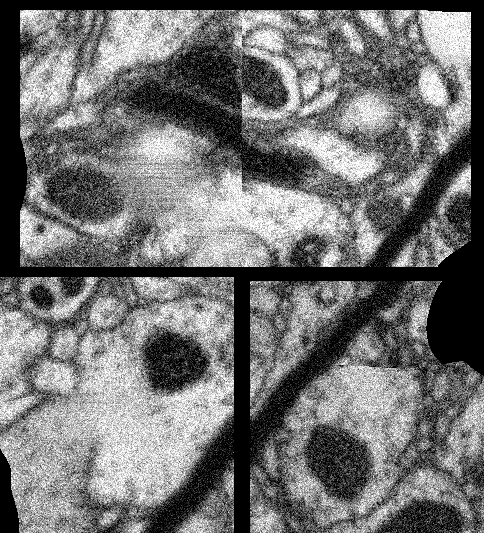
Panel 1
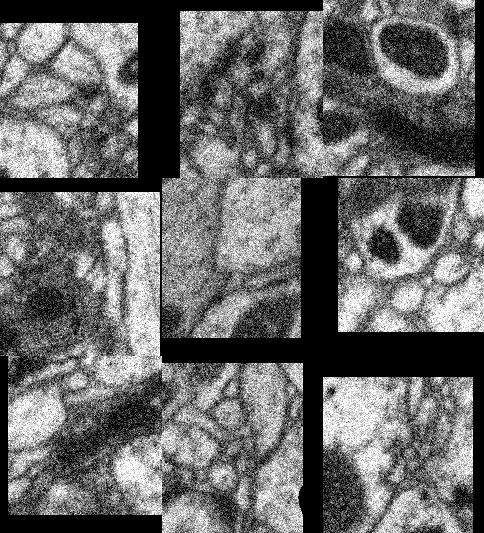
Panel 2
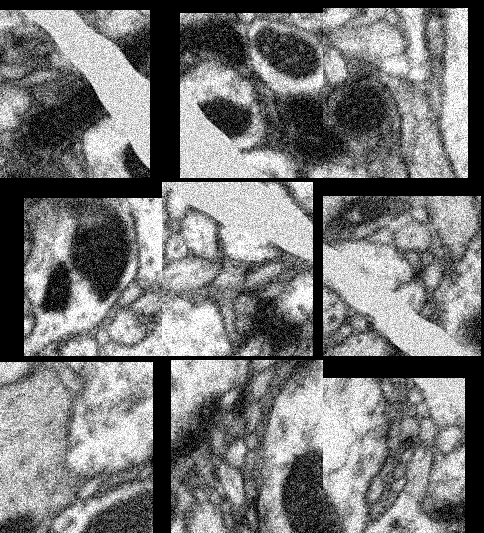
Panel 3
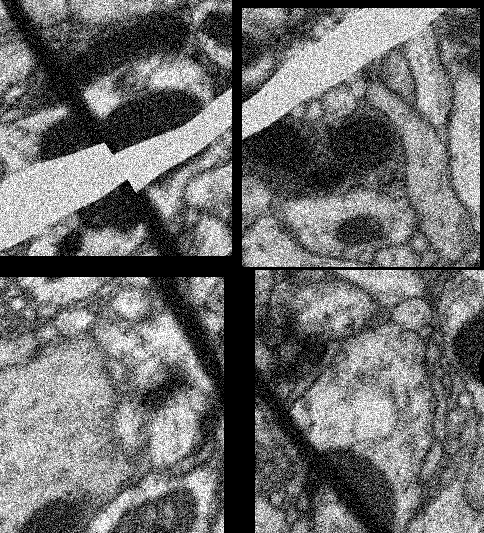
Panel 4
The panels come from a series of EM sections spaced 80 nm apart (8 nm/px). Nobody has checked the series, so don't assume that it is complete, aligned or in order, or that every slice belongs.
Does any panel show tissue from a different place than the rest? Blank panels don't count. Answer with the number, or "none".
none

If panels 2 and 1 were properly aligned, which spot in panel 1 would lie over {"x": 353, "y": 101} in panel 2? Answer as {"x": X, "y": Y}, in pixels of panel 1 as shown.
{"x": 218, "y": 123}

